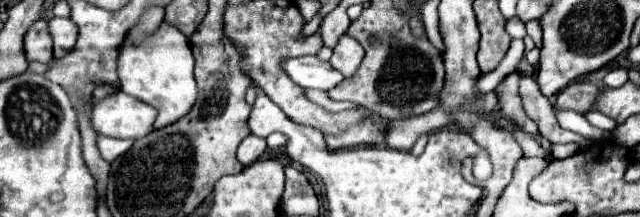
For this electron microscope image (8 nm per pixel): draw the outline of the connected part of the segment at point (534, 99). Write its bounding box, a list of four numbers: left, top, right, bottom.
[519,72,592,149]

